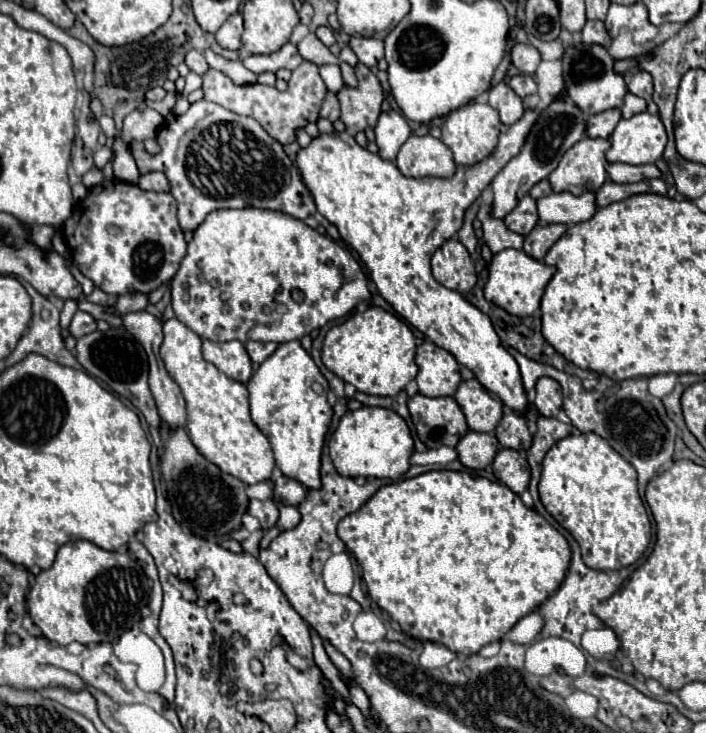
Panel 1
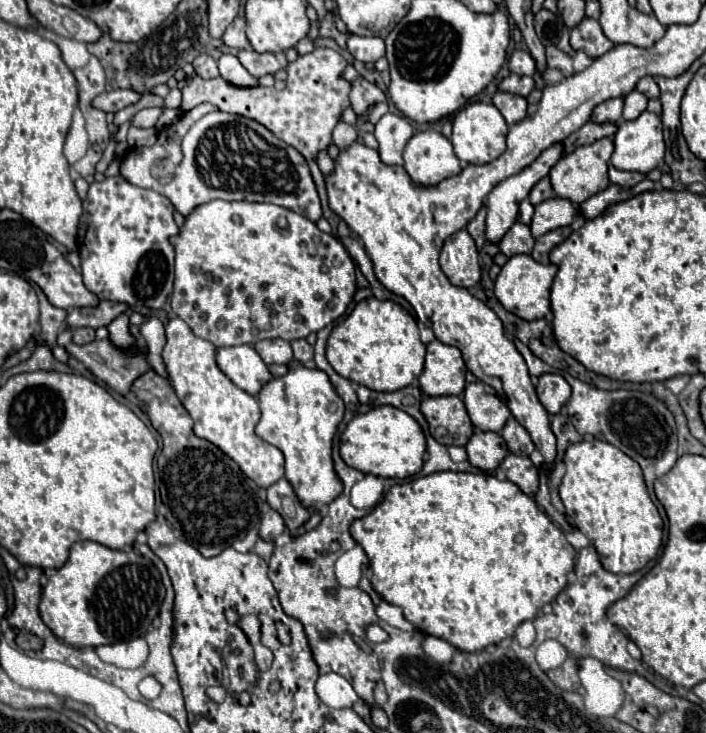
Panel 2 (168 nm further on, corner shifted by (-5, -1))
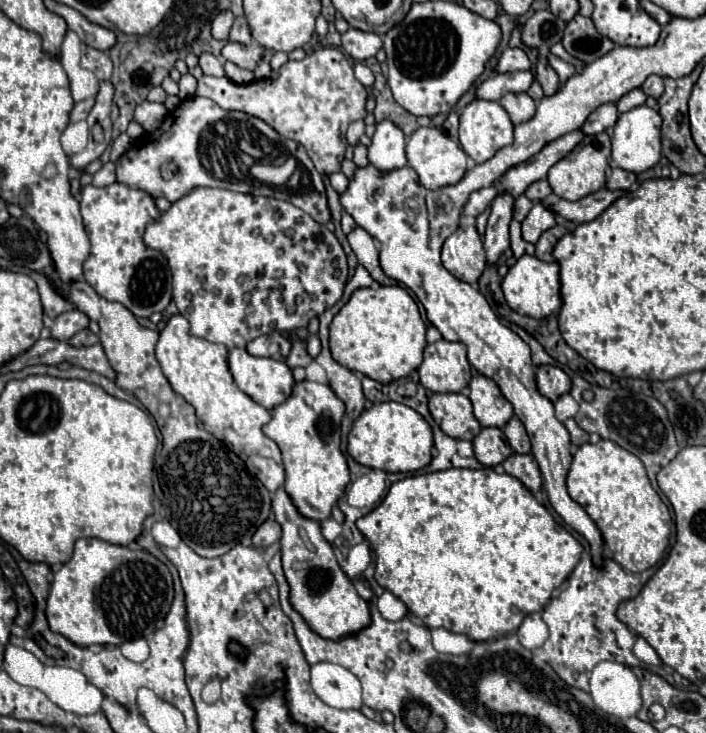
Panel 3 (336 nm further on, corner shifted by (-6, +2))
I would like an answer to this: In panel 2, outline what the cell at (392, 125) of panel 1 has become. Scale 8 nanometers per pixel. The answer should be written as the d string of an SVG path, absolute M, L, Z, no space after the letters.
M392 112L384 114L376 124L374 136L380 144L378 152L384 164L404 164L402 150L406 142L414 136L414 128L404 116Z

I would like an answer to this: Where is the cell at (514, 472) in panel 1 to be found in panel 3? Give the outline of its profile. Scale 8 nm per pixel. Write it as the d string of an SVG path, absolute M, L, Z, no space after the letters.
M513 453L511 457L503 461L503 467L505 467L505 473L517 477L531 493L537 493L541 489L543 479L541 479L541 471L533 455Z

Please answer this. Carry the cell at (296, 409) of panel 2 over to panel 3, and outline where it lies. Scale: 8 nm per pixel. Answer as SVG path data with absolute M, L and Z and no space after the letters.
M303 381L301 385L295 385L293 395L277 405L271 411L271 421L263 427L263 433L273 439L277 443L277 447L281 449L283 455L283 463L285 463L285 491L291 497L291 501L295 501L295 507L299 509L299 513L303 513L303 517L311 517L313 521L325 521L331 517L331 509L333 505L339 501L339 497L345 493L345 487L349 483L349 467L347 467L347 459L341 453L341 419L345 413L345 405L343 401L333 393L333 389L329 385L321 385L321 383L313 383L313 381Z

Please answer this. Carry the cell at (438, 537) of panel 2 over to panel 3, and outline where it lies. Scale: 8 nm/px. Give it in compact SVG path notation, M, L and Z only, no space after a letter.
M481 467L481 469L445 469L445 471L437 471L437 473L423 473L423 475L411 475L405 477L397 483L393 483L385 495L385 499L365 517L361 517L357 521L359 531L365 535L365 539L371 543L373 551L375 551L375 579L377 583L391 591L395 597L399 597L411 615L419 617L425 627L429 629L437 629L443 627L451 633L461 633L467 635L473 641L487 641L487 639L497 639L503 637L505 633L513 633L519 629L521 621L535 611L543 611L543 607L547 605L547 601L551 599L551 593L555 587L559 587L575 569L575 565L581 559L583 547L581 543L565 529L561 527L553 515L535 501L535 497L531 495L531 491L515 477L503 473L495 473L491 467Z

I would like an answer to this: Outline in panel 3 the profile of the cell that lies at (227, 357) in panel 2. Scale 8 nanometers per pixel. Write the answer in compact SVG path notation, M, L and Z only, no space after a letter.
M231 349L229 369L237 387L269 411L291 397L295 379L283 361L253 357L245 349Z

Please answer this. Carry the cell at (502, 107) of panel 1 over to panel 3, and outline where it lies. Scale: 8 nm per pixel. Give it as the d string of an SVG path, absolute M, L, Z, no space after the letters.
M507 93L499 99L499 103L509 113L511 121L515 125L519 125L523 121L529 121L535 115L535 109L537 109L535 101L527 93Z

